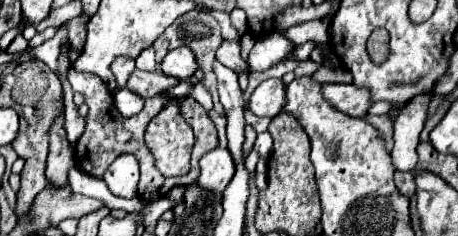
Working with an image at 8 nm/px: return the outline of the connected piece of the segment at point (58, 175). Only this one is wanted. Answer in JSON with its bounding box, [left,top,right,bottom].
[47,104,75,184]

